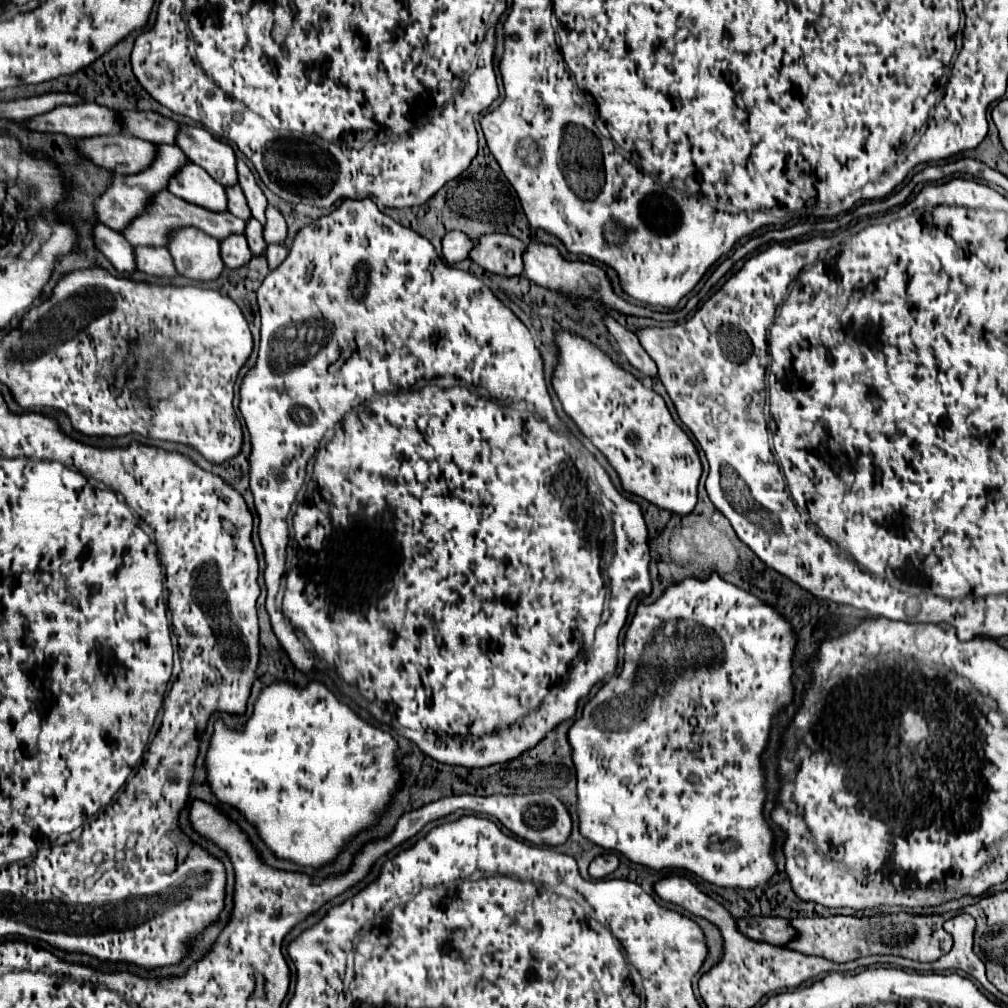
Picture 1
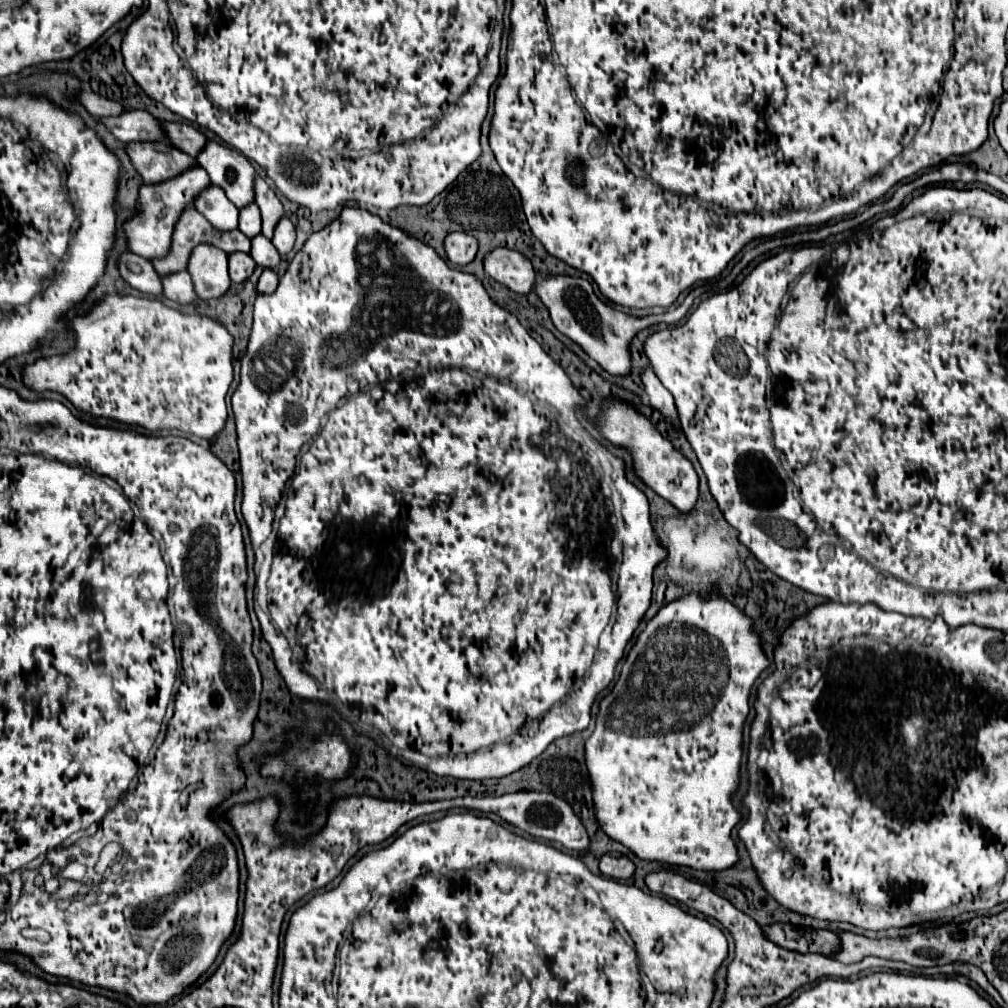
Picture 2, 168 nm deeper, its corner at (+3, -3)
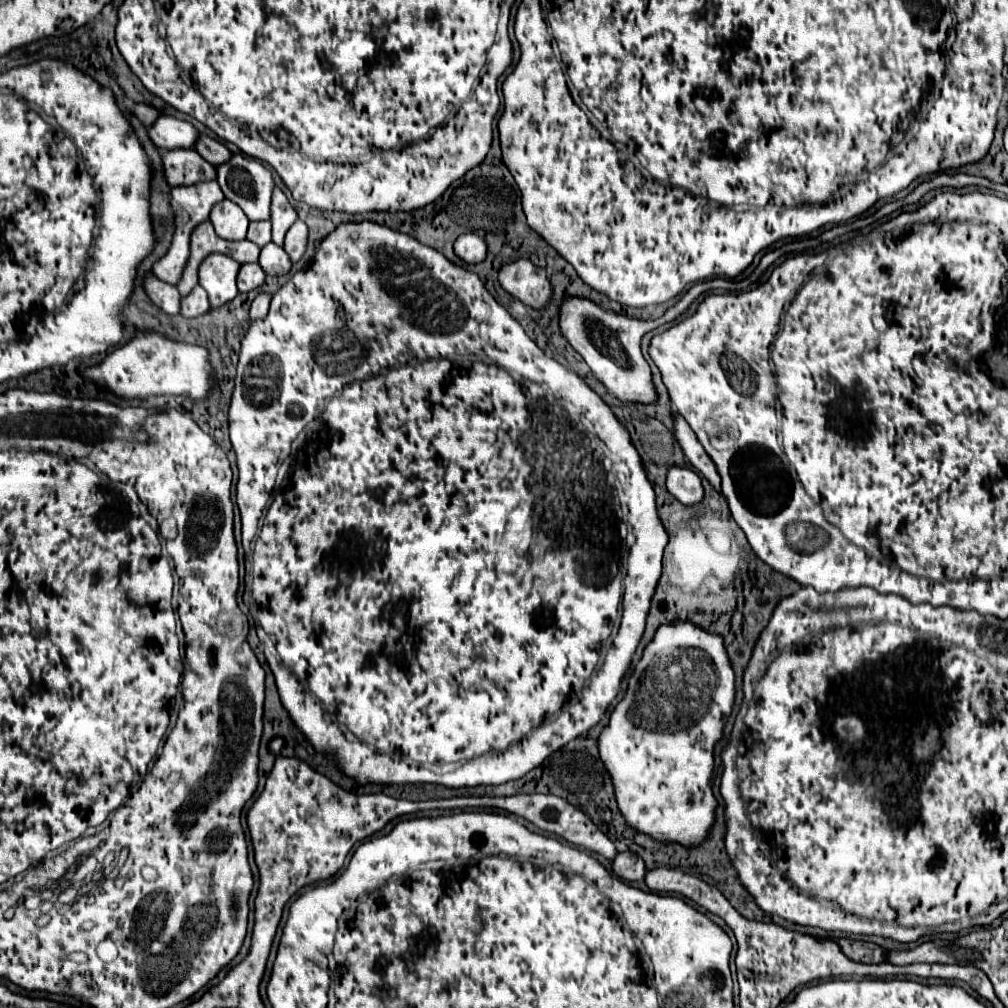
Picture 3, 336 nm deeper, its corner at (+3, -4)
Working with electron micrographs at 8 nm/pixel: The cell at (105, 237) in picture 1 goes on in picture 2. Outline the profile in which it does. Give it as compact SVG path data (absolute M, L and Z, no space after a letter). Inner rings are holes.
M123 253L123 259L119 261L119 273L121 277L141 293L149 295L163 295L163 283L161 275L155 271L153 263L135 255L135 253Z

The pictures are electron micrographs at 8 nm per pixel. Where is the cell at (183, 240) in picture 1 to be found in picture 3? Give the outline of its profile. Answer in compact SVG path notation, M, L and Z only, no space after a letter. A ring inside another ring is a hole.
M209 254L199 266L199 284L209 294L211 308L223 306L237 296L237 270L239 262L225 254Z

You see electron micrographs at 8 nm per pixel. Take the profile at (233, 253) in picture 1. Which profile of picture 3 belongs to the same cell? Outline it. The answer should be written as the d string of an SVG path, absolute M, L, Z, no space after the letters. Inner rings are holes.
M241 264L239 274L237 274L239 292L249 292L257 288L259 284L263 284L263 280L265 280L265 272L259 264Z

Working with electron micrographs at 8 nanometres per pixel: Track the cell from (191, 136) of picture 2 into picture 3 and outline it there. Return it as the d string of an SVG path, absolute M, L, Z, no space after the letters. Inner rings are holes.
M201 134L193 146L209 164L217 166L217 164L223 164L227 158L231 158L231 152L227 150L225 144L221 144L219 140L213 140L205 134Z

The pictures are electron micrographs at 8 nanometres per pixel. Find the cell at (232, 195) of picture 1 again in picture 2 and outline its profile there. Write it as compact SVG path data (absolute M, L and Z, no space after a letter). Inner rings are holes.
M251 203L251 205L243 207L243 209L241 209L241 213L239 213L239 229L241 229L249 239L253 239L255 235L259 235L259 233L261 233L261 231L259 231L259 227L261 227L259 207L257 207L255 203Z

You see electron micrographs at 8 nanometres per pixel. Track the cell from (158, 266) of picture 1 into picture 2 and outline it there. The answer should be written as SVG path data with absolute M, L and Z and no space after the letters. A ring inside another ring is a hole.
M187 271L163 277L163 287L165 287L163 295L175 303L187 305L187 303L197 301L197 295L195 295L195 289L191 283L191 275Z

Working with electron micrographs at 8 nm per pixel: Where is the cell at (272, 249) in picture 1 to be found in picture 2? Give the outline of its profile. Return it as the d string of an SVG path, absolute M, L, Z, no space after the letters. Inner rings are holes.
M265 269L263 275L259 277L257 293L259 295L267 295L267 293L273 293L275 289L277 289L277 273L273 269Z

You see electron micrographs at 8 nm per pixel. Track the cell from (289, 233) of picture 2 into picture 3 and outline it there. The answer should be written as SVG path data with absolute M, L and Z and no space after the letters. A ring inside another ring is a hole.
M297 220L297 222L289 228L289 232L287 232L283 248L285 248L285 252L289 254L291 262L297 262L297 260L303 256L305 246L307 246L307 226L305 226L301 220Z

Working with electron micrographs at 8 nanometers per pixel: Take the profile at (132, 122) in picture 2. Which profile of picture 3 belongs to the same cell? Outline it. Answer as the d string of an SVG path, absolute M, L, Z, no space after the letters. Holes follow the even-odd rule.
M161 116L153 126L147 128L147 134L159 150L193 148L195 136L199 136L189 122L183 122L171 116Z

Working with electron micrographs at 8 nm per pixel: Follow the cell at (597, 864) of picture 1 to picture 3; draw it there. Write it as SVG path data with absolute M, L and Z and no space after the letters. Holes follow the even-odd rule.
M617 854L613 860L613 872L621 880L635 882L645 876L645 864L637 854Z

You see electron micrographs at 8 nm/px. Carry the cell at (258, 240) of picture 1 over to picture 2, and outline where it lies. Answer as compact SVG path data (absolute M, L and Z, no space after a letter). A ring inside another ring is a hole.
M257 235L251 239L251 257L255 259L257 265L271 267L271 269L277 269L279 261L281 261L279 251L265 235Z

